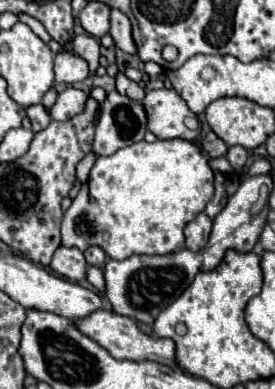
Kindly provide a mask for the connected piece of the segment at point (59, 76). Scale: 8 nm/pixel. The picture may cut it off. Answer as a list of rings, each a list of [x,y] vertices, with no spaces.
[[[66,48],[66,52],[54,56],[54,74],[58,84],[74,84],[82,82],[90,74],[90,70],[84,58],[76,56],[74,52],[70,52],[70,48]]]

